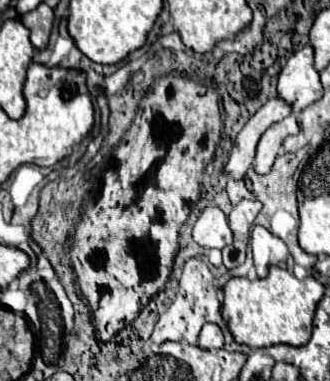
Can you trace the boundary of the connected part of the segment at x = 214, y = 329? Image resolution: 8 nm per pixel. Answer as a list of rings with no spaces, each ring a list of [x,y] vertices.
[[[205,324],[203,326],[201,348],[223,348],[223,330],[217,324]]]

